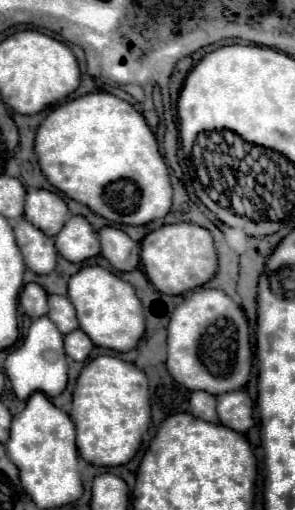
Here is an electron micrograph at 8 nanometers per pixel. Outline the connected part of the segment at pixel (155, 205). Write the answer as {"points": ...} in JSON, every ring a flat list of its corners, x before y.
{"points":[[92,92,54,108,36,132,34,152,52,186,116,224,148,224,164,218,172,206,168,168,144,116,108,92]]}

